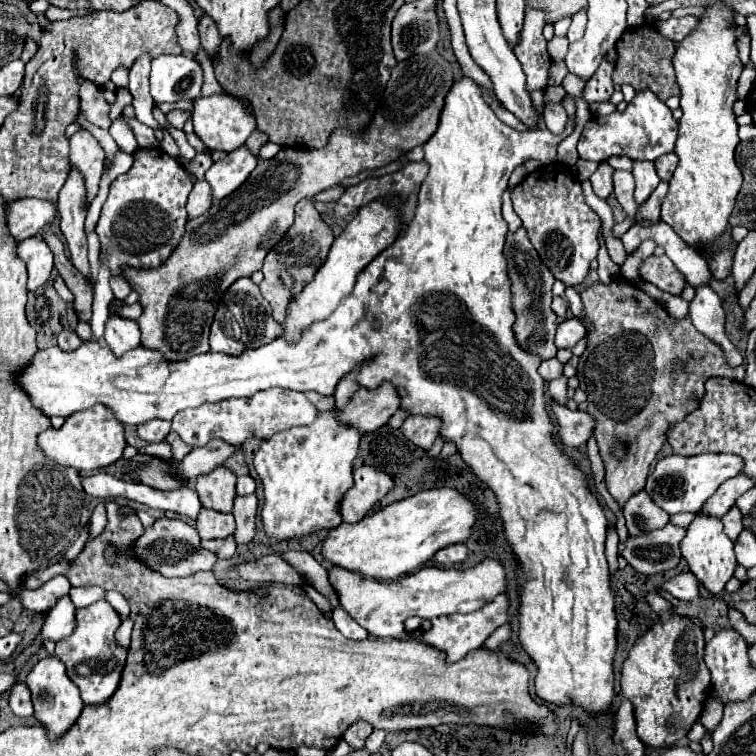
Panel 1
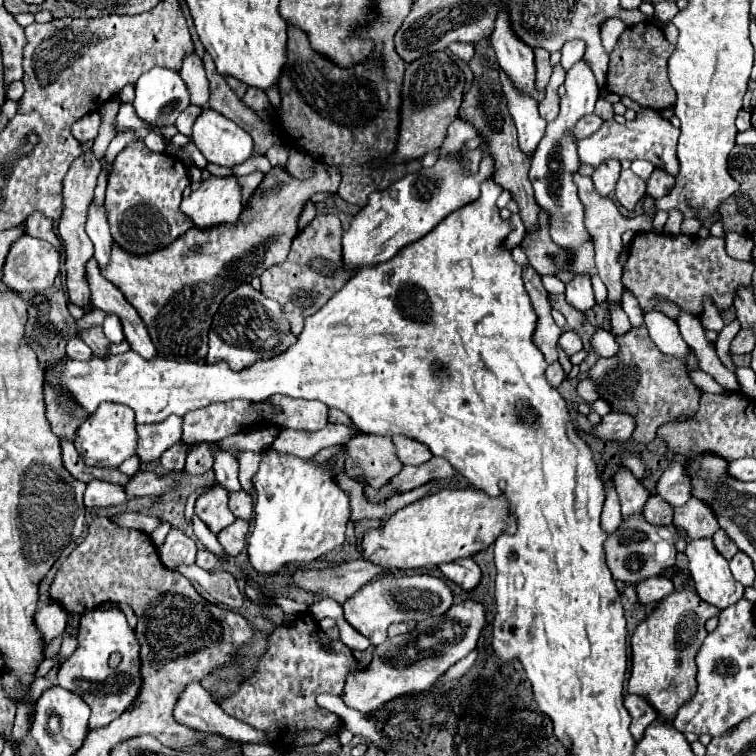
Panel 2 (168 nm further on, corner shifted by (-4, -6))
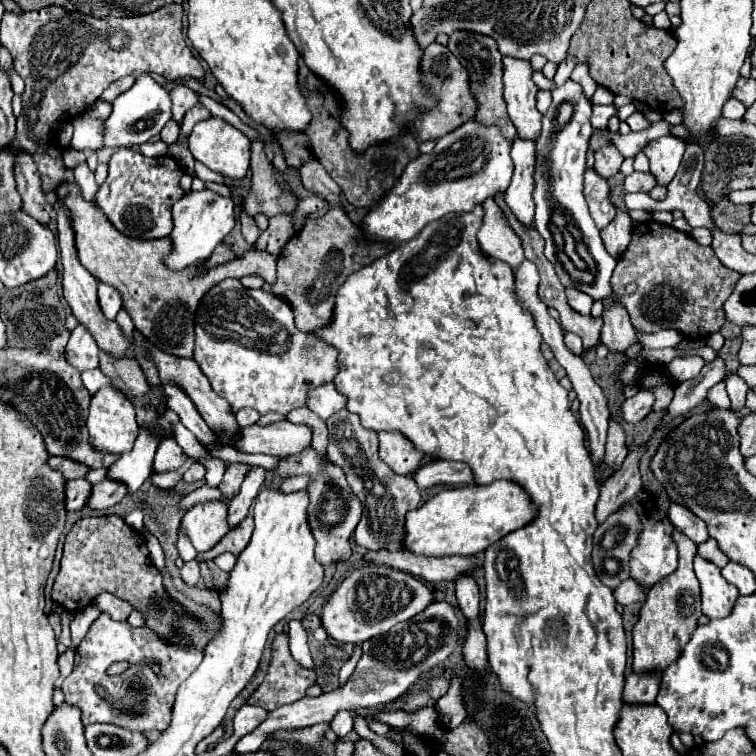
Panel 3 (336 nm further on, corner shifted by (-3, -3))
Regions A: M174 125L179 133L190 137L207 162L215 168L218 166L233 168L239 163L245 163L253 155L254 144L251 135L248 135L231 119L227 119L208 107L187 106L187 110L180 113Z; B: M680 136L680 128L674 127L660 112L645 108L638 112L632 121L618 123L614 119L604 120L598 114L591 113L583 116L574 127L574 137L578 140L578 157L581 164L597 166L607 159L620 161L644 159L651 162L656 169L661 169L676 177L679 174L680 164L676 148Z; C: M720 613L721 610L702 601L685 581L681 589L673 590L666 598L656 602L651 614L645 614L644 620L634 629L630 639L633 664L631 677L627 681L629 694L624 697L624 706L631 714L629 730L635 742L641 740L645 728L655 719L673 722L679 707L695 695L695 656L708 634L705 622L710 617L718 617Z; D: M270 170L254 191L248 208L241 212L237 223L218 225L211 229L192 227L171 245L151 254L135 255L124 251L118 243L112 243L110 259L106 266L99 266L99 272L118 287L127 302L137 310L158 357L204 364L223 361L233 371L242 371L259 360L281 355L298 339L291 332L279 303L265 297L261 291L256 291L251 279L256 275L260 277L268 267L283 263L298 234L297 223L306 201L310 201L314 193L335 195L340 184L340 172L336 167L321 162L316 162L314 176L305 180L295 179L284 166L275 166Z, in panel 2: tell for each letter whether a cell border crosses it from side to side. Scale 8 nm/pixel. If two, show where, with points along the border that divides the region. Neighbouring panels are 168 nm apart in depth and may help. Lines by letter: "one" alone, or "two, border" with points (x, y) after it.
A: two, border (203, 108), (192, 124), (190, 137)
B: two, border (604, 120), (593, 134), (578, 140)
C: two, border (629, 694), (634, 693), (642, 696), (660, 717)
D: two, border (250, 282), (241, 282), (222, 299), (208, 328), (207, 350), (202, 360), (203, 362)

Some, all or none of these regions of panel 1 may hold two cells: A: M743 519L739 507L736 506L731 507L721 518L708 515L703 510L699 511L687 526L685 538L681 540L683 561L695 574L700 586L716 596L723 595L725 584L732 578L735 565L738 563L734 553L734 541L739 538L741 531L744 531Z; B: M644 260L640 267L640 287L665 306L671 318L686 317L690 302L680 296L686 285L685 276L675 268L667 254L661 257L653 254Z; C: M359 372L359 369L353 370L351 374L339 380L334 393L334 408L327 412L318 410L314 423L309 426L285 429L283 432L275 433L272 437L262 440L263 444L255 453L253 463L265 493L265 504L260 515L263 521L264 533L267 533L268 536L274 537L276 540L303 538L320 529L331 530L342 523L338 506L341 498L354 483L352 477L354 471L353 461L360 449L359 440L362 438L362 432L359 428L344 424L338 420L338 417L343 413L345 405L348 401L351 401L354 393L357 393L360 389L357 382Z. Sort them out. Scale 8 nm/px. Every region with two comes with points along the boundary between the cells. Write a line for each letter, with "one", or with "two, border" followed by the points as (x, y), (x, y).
A: two, border (720, 518), (723, 531), (733, 541)
B: two, border (641, 281), (651, 282), (663, 291), (679, 296)
C: one

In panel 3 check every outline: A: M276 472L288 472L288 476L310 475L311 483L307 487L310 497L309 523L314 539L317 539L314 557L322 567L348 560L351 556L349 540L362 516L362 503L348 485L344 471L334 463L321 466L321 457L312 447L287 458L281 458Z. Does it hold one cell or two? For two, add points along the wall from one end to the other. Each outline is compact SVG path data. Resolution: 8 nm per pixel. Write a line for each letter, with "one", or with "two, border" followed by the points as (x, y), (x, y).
A: one

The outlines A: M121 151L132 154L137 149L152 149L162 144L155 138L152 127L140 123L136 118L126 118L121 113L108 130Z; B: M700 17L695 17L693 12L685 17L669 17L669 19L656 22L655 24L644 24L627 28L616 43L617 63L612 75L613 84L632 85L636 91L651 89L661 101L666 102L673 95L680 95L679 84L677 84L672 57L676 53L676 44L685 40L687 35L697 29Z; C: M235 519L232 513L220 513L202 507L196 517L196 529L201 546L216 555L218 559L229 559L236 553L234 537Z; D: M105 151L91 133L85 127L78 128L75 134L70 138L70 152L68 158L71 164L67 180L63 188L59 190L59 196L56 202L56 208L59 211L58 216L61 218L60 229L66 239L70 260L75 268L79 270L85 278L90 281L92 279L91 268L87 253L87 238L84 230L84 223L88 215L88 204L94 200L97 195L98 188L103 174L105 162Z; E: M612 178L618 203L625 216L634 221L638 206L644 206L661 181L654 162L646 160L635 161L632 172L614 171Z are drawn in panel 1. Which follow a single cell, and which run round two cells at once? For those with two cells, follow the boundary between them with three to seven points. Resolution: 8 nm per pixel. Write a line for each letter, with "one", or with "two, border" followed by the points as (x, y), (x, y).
A: two, border (126, 118), (125, 120), (129, 124), (140, 147)
B: two, border (655, 23), (655, 28), (658, 32), (676, 43)
C: two, border (233, 534), (221, 539), (201, 540)
D: two, border (71, 168), (73, 167), (83, 178), (83, 187), (88, 203)
E: two, border (632, 172), (634, 185), (633, 202), (637, 206)

